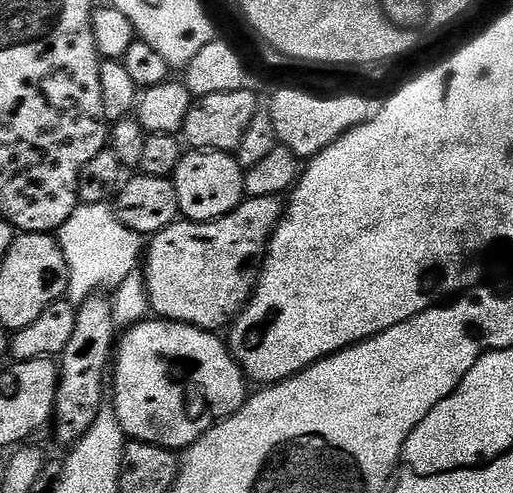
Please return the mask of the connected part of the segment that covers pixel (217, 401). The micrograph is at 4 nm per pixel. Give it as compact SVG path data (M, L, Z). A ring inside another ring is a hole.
M157 316L147 317L145 322L137 322L134 326L129 326L127 330L121 331L120 337L116 342L116 349L112 355L112 382L114 378L114 418L118 421L118 426L127 435L125 436L131 442L143 442L144 444L152 444L159 446L165 450L175 452L184 452L192 444L196 444L196 440L200 440L200 436L204 436L218 422L223 422L228 416L232 416L235 412L246 403L248 397L247 379L242 373L241 367L231 357L227 343L218 339L217 333L201 330L195 326L189 326L183 322L167 322L165 318Z

